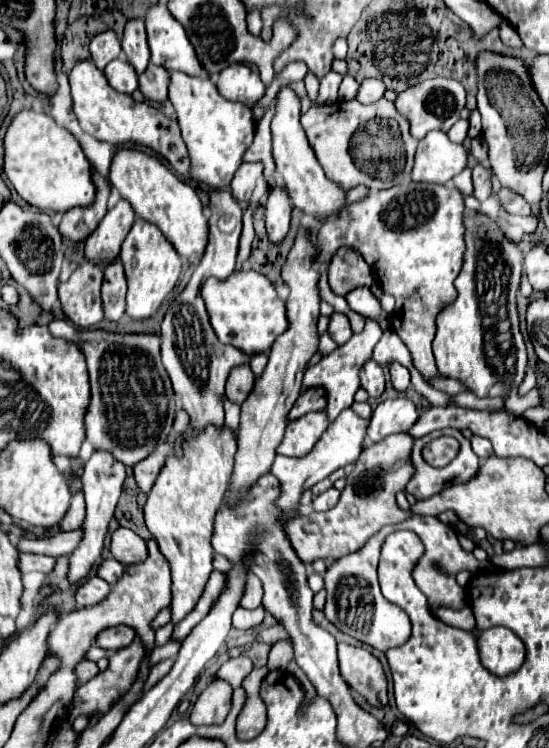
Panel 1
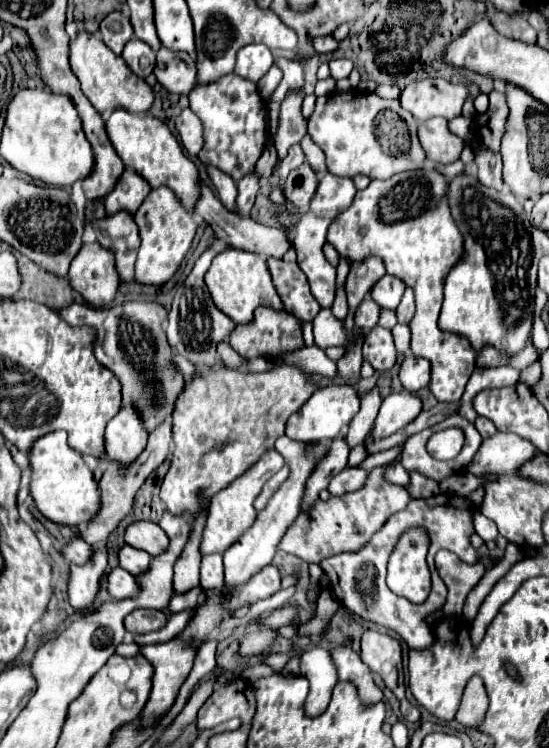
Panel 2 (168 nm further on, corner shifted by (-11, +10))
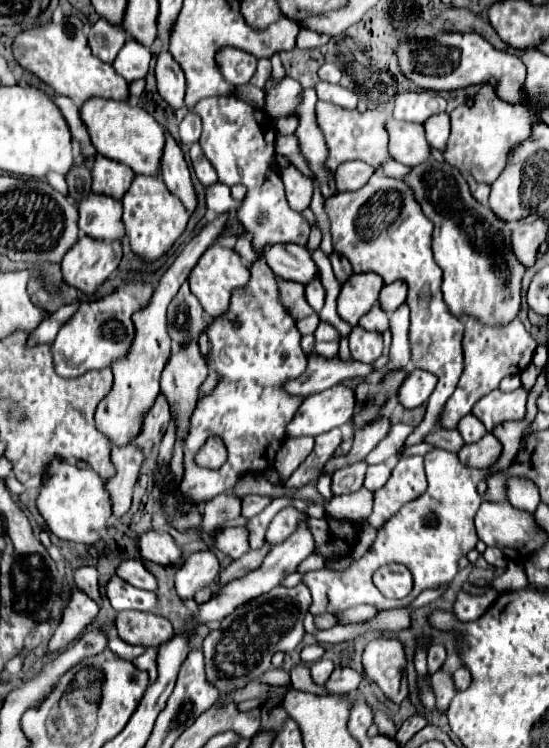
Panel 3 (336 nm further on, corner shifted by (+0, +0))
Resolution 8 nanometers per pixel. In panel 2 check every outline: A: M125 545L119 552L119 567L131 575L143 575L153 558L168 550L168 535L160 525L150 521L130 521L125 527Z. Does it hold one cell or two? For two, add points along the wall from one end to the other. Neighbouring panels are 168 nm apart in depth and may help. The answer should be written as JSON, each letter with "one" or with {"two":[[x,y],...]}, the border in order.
{"A":{"two":[[125,544],[143,549],[152,558]]}}

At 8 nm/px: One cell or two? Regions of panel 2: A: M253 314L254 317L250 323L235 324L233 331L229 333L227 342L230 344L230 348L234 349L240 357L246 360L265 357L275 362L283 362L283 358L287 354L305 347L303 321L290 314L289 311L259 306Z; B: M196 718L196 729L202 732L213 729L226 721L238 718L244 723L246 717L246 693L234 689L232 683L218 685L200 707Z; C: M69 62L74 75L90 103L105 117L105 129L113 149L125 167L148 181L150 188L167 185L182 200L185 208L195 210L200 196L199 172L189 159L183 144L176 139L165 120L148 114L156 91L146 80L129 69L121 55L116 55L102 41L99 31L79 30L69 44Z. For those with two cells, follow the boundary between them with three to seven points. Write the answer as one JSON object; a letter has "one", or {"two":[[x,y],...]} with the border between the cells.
{"A":"one","B":"one","C":{"two":[[147,113],[130,112],[126,108],[116,107],[105,115]]}}

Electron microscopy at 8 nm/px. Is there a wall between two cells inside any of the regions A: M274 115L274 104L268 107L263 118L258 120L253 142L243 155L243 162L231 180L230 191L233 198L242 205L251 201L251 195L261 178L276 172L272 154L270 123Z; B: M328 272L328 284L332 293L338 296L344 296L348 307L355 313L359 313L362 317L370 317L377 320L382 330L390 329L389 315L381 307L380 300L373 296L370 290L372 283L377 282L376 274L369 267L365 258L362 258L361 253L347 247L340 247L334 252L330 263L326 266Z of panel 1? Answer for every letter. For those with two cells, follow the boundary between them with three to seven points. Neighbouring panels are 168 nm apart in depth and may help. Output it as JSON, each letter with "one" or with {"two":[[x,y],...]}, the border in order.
{"A":{"two":[[243,162],[258,161],[263,167],[264,176]]},"B":{"two":[[369,286],[357,286],[344,296]]}}

